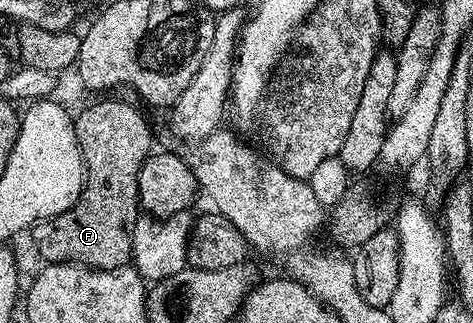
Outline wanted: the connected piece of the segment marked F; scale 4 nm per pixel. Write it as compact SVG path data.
M98 101L90 105L79 117L75 116L72 127L76 131L78 152L86 166L84 184L78 201L71 209L55 217L48 217L33 226L34 245L46 263L86 265L89 269L119 269L132 261L134 225L140 216L138 204L138 176L140 167L150 156L150 125L142 113L126 101Z

